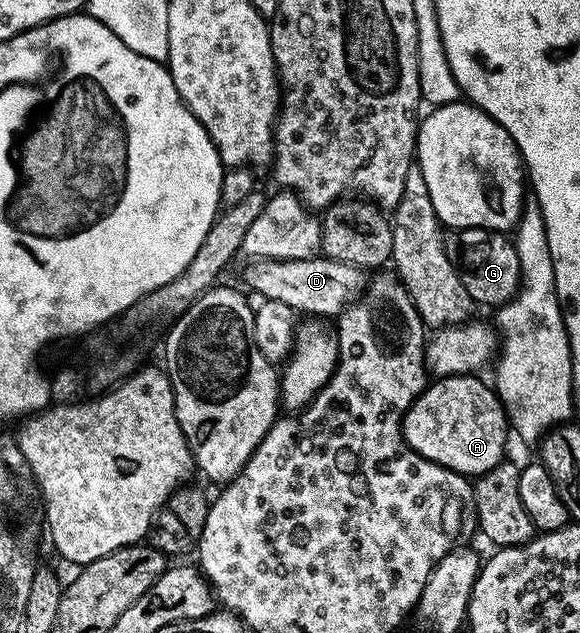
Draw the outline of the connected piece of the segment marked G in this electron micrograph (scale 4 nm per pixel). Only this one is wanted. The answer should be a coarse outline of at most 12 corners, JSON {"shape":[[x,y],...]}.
{"shape":[[463,229],[457,266],[478,307],[507,305],[522,283],[513,240]]}

